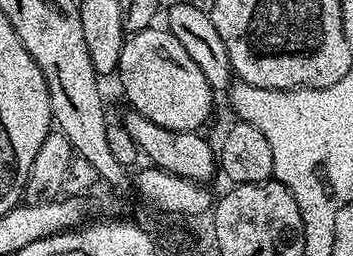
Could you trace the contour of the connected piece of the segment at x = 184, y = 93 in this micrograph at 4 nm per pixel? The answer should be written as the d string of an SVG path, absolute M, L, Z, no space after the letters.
M151 27L127 36L120 51L116 80L130 100L129 108L144 115L144 119L152 119L152 123L160 123L160 127L168 127L168 131L199 132L210 117L215 90L173 34L158 28Z

